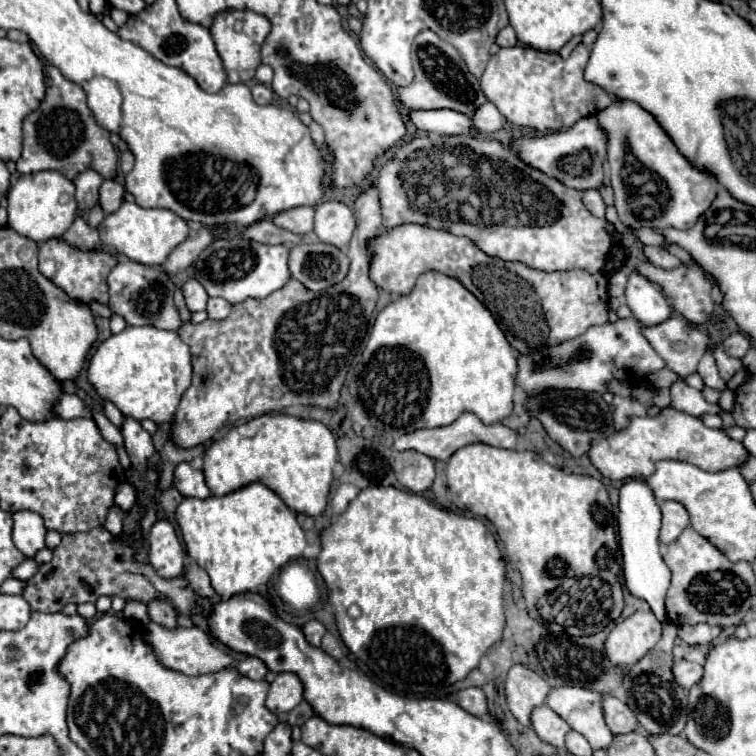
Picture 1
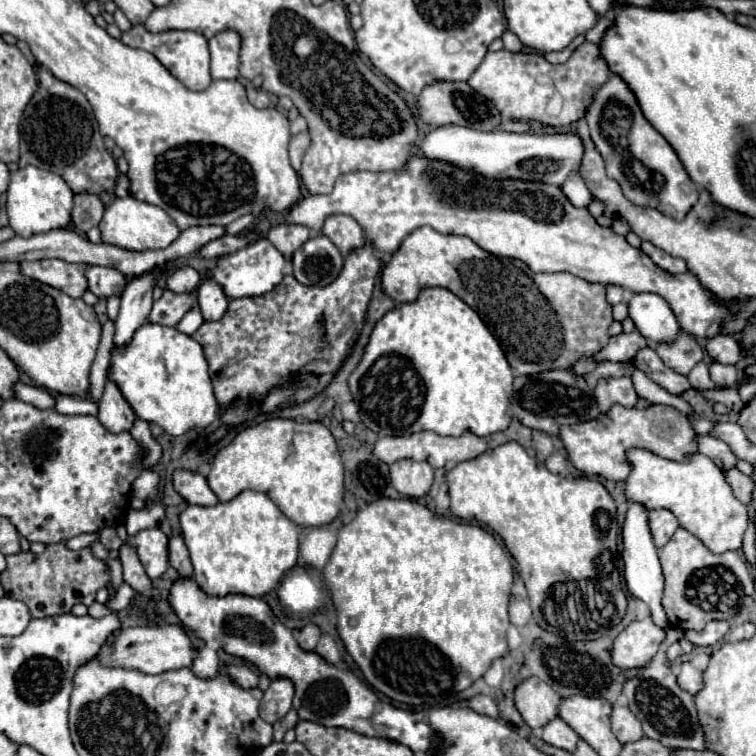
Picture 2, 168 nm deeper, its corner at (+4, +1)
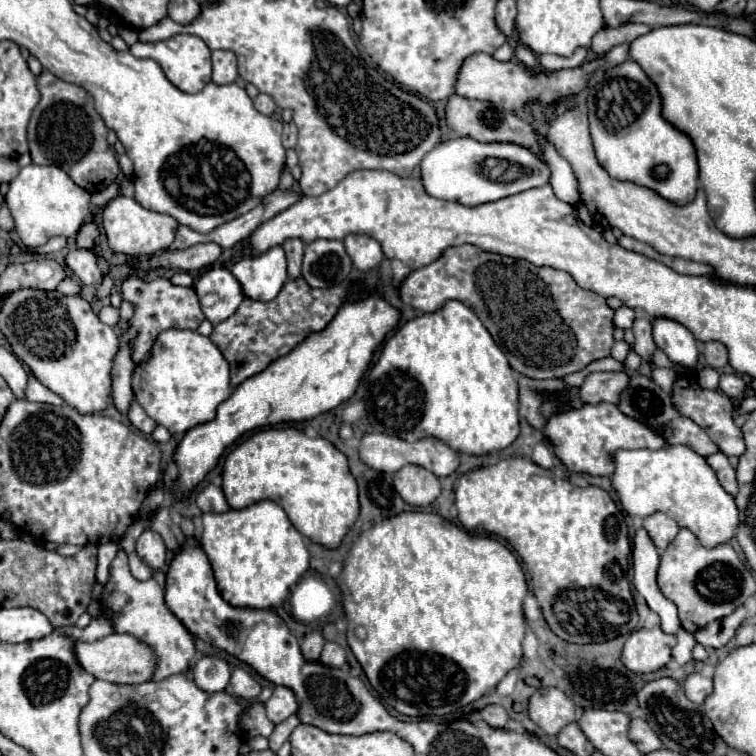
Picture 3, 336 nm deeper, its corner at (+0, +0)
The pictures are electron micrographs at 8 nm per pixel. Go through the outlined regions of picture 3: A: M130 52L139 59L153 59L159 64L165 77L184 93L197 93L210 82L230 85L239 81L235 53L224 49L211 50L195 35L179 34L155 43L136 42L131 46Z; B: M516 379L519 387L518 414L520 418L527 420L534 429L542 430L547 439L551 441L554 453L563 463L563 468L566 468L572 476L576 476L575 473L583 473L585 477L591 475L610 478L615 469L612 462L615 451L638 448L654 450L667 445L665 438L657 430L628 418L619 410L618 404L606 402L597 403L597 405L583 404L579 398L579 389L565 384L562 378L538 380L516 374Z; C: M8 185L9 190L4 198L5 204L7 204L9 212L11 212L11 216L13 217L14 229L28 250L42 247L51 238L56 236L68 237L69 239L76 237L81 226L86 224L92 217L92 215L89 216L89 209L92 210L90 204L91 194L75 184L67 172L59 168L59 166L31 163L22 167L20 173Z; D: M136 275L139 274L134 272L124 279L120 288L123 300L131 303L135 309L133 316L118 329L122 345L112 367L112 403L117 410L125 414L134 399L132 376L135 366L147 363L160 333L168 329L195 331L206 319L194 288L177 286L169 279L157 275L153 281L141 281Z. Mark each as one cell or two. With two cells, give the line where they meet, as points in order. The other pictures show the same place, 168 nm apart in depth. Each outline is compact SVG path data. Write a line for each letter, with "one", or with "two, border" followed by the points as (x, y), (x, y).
A: two, border (212, 50), (210, 52), (211, 81)
B: two, border (584, 404), (577, 408), (565, 410), (562, 413), (553, 414), (546, 421), (542, 430)
C: one
D: two, border (122, 344), (130, 350), (130, 358), (135, 365)

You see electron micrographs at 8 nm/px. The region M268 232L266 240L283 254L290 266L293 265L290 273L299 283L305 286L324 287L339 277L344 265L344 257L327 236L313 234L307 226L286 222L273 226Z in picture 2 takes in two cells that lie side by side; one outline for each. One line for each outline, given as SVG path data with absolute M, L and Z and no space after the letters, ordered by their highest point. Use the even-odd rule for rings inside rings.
M286 222L273 226L268 232L266 240L269 240L280 254L283 254L288 263L292 261L295 250L298 250L308 238L313 236L313 232L307 229L307 226Z
M313 234L295 250L290 273L305 286L328 286L339 277L344 257L327 236Z

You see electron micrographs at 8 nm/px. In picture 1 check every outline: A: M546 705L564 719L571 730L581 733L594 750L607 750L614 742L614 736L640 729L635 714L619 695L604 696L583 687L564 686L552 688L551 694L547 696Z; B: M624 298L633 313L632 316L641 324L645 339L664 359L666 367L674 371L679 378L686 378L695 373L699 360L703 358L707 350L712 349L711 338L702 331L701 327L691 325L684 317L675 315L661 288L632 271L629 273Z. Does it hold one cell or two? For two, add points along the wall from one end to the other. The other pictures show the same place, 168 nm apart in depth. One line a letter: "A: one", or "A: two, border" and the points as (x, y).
A: two, border (604, 696), (601, 701), (603, 718), (606, 726), (614, 735)
B: two, border (674, 315), (657, 325), (642, 327)

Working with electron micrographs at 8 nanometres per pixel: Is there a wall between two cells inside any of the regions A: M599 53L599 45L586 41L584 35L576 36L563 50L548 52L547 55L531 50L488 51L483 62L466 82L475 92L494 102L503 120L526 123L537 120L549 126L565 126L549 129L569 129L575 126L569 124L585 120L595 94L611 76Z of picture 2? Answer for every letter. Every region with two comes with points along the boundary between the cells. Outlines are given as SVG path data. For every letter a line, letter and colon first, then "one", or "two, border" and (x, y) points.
A: two, border (585, 41), (562, 63), (552, 63), (544, 57), (545, 55)

